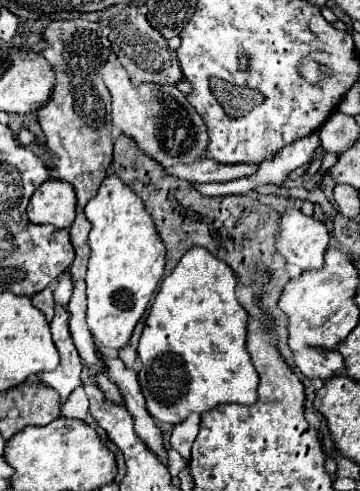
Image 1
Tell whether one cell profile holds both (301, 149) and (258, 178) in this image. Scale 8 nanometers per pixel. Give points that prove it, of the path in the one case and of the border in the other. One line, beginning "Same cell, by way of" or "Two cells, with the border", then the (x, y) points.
Same cell, by way of (280, 164)

